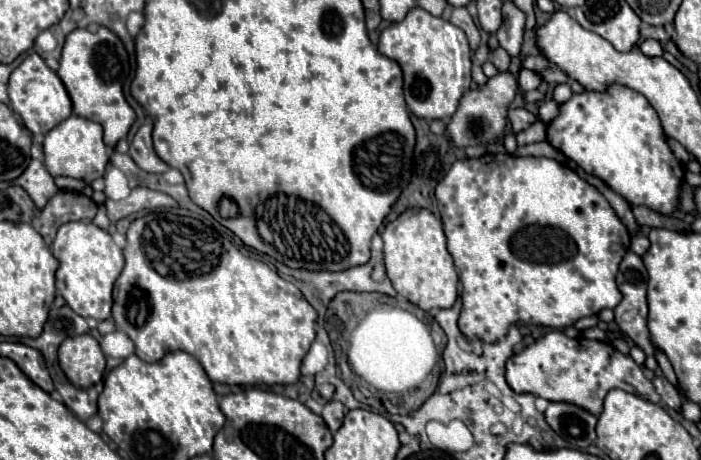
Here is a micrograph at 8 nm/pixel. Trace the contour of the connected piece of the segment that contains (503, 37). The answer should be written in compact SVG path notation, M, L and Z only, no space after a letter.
M503 3L503 25L497 31L499 45L511 55L519 57L525 33L525 13L513 3Z

